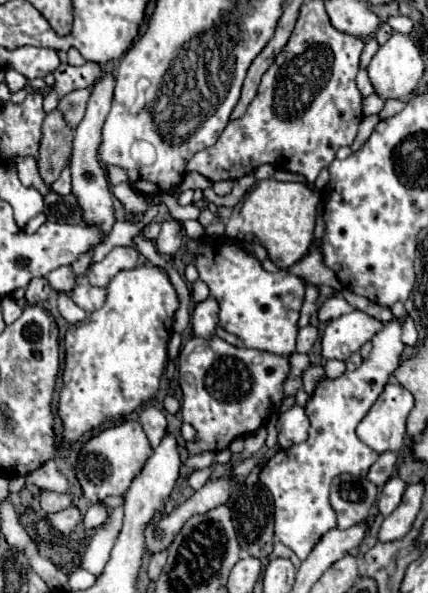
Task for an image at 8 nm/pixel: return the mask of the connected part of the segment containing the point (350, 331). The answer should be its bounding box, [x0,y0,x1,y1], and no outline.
[323,311,383,361]

